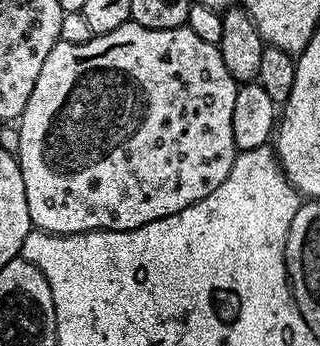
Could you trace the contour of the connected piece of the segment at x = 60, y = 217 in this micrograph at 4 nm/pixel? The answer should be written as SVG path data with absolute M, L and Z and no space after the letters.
M129 22L116 30L93 35L90 42L74 44L61 42L56 44L54 50L50 50L50 55L46 58L42 71L38 73L38 82L34 82L34 90L30 94L30 102L26 102L26 110L18 117L18 129L21 138L18 159L20 161L20 169L22 170L22 182L26 186L26 206L30 206L30 218L32 219L33 229L42 232L52 232L56 236L69 236L79 232L95 232L97 230L102 232L125 232L126 230L134 230L138 226L146 226L158 218L166 218L170 214L178 214L178 210L186 210L186 206L206 198L206 194L214 194L214 190L218 190L218 186L222 186L222 182L226 182L226 174L230 174L230 166L234 166L236 161L234 98L236 97L237 87L238 83L231 76L229 70L226 70L226 63L223 62L222 54L219 52L217 45L210 42L202 42L202 38L198 38L198 34L194 34L194 30L190 30L187 26L183 28L147 28L141 24Z

